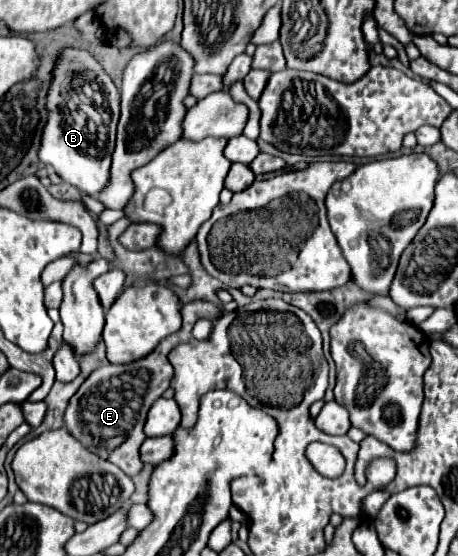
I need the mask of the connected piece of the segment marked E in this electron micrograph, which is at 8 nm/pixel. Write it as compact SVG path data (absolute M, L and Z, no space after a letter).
M195 299L183 305L181 315L183 327L163 339L147 357L127 365L105 365L93 371L93 375L89 375L89 379L81 385L81 391L77 391L77 397L71 399L65 411L65 427L69 429L69 433L73 433L73 437L77 437L95 455L115 463L129 477L135 477L143 469L139 447L147 439L147 435L143 433L147 413L151 405L171 387L173 365L167 359L169 351L179 343L191 339L191 329L197 319L215 321L223 315L223 311L211 301Z

